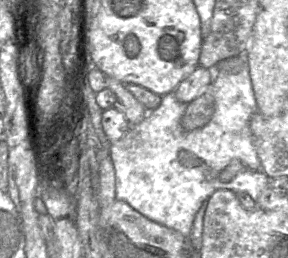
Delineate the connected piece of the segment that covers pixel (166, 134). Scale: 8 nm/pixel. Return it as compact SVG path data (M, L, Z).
M244 55L239 71L218 71L213 80L215 110L211 120L202 128L186 131L181 125L186 104L179 101L174 91L161 96L160 105L148 110L139 124L127 130L122 138L109 143L109 156L115 170L115 196L136 211L161 225L174 229L189 241L194 217L202 203L219 189L243 191L257 203L261 192L269 185L269 177L261 171L261 163L252 143L250 120L257 111L249 67Z

